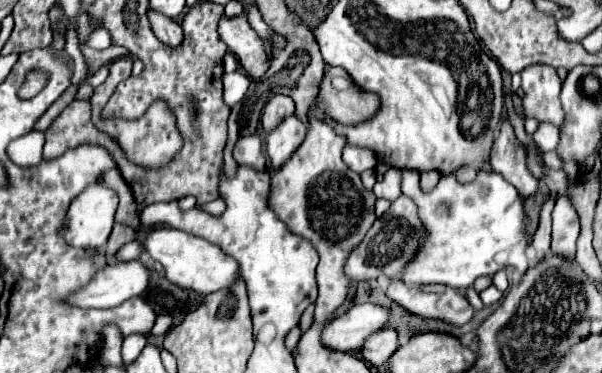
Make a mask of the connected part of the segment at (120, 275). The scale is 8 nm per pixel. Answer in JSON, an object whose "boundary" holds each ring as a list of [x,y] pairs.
{"boundary":[[[137,260],[107,264],[69,302],[83,308],[115,308],[133,296],[141,296],[149,288],[149,278],[151,272]]]}

